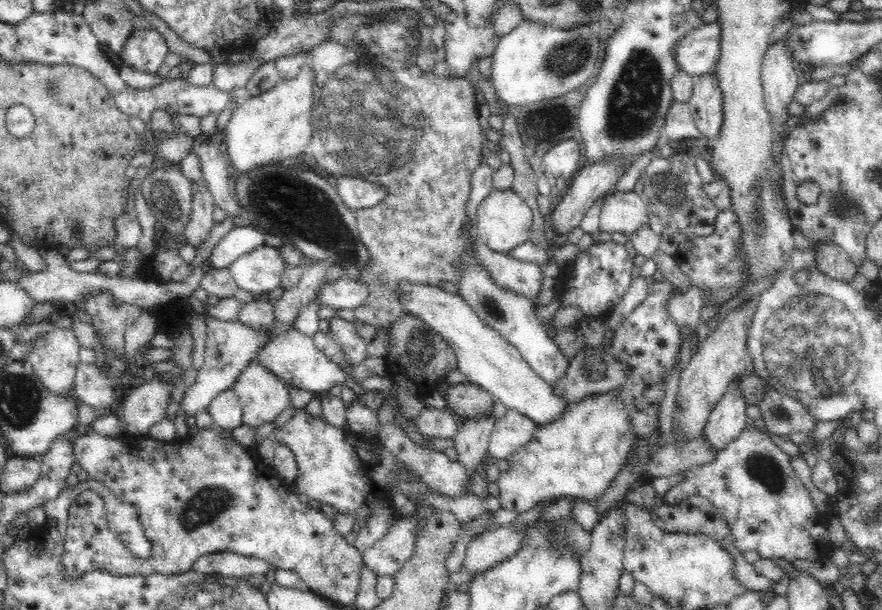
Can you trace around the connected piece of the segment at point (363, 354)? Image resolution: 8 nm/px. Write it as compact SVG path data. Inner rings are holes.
M336 314L329 320L328 334L340 345L350 366L358 366L368 357L367 342L358 334L353 322L344 320Z

